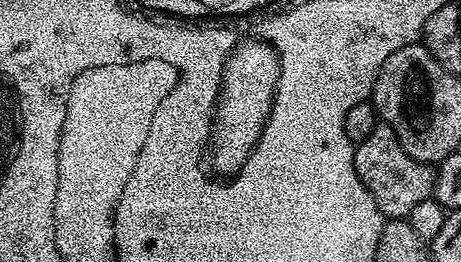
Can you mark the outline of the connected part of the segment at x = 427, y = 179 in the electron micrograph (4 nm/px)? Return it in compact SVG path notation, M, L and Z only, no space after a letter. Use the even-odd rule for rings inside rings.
M378 124L367 136L367 140L356 143L355 172L363 180L363 188L371 192L379 212L389 220L408 219L411 208L416 208L423 200L433 197L434 167L407 156L407 148L399 144L399 136L390 126Z

